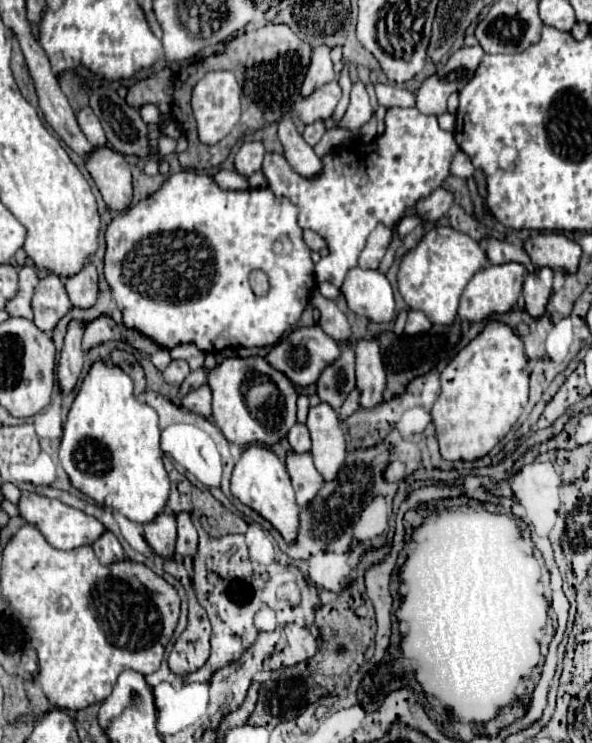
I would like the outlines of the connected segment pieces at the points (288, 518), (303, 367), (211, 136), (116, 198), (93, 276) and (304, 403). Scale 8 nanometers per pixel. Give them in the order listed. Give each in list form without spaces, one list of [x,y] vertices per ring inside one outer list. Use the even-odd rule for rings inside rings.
[[[251,444],[249,448],[245,448],[241,458],[235,462],[231,474],[231,494],[243,504],[251,506],[255,512],[259,512],[265,520],[269,520],[289,544],[295,540],[299,526],[299,506],[295,502],[295,492],[285,464],[267,446]]]
[[[309,326],[309,328],[297,328],[297,330],[293,330],[287,338],[283,338],[275,346],[271,346],[271,350],[269,350],[269,354],[265,358],[267,358],[267,362],[275,370],[283,372],[293,384],[309,386],[309,384],[313,384],[319,378],[321,370],[327,364],[331,364],[333,360],[337,360],[339,352],[341,350],[339,350],[339,346],[335,344],[333,338],[329,338],[319,326]]]
[[[215,70],[215,72],[207,72],[193,88],[193,98],[191,98],[191,106],[193,106],[193,114],[197,120],[197,130],[199,130],[199,140],[203,144],[217,144],[219,140],[223,140],[233,126],[239,122],[239,98],[241,98],[241,88],[239,88],[239,96],[237,96],[237,80],[233,76],[233,72],[227,70]]]
[[[93,148],[85,158],[87,172],[95,180],[105,204],[111,210],[125,210],[131,204],[131,172],[125,158],[113,148]]]
[[[85,264],[85,268],[73,276],[67,276],[63,280],[69,300],[73,306],[89,308],[95,304],[97,298],[97,270],[93,264]]]
[[[299,395],[297,399],[297,421],[300,423],[305,423],[307,419],[307,414],[309,411],[310,403],[309,398],[306,395]]]

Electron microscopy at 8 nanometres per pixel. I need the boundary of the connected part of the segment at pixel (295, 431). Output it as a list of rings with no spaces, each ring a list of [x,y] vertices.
[[[295,424],[289,434],[287,434],[287,440],[291,444],[291,448],[295,452],[309,452],[311,448],[311,440],[309,440],[309,430],[305,424]]]

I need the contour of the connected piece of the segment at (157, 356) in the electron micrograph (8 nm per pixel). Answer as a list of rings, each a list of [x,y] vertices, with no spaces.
[[[159,348],[159,352],[155,352],[155,354],[150,357],[150,360],[159,370],[165,370],[165,368],[169,366],[169,362],[171,362],[169,350],[167,350],[167,348]]]

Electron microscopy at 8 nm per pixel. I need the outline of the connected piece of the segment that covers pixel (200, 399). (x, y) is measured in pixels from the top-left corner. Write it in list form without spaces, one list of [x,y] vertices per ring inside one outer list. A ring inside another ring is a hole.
[[[201,386],[201,388],[185,394],[181,398],[181,406],[187,408],[189,412],[195,412],[195,414],[209,418],[211,416],[211,392],[209,392],[209,388]]]

